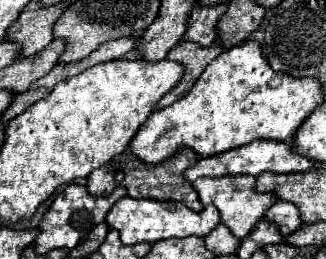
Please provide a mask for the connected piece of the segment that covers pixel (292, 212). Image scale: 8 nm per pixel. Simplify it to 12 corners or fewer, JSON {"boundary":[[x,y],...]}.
{"boundary":[[278,199],[266,219],[280,227],[284,237],[302,225],[300,209]]}

